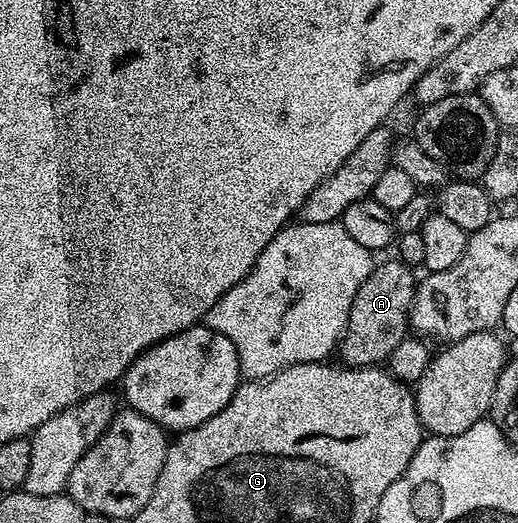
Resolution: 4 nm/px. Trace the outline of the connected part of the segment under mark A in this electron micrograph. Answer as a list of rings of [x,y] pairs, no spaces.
[[[392,258],[374,263],[371,274],[359,286],[355,302],[351,302],[349,326],[339,345],[342,365],[350,368],[372,368],[388,361],[391,350],[403,342],[410,331],[409,310],[413,306],[413,296],[417,292],[418,277],[413,277],[414,269],[400,258]]]

